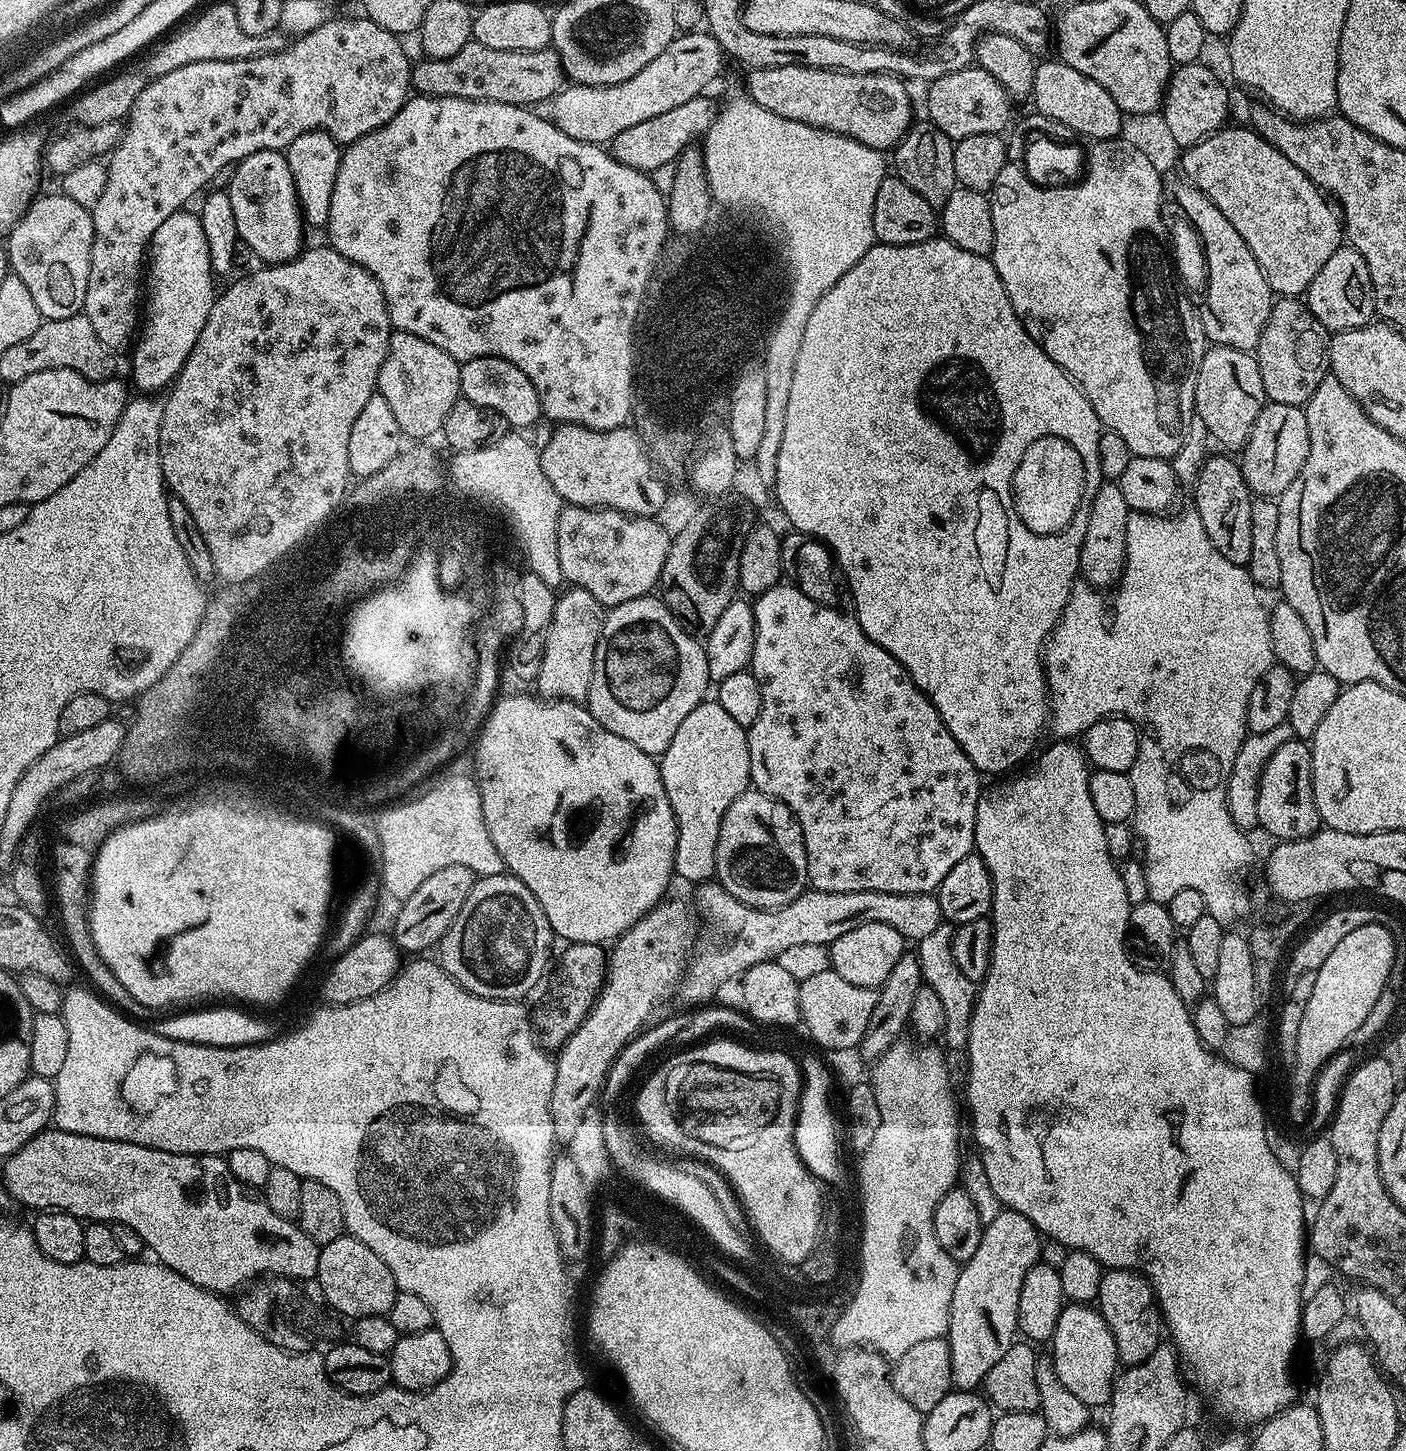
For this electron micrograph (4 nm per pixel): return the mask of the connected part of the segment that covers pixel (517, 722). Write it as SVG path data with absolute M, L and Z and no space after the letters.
M504 694L496 701L492 713L484 722L474 744L474 779L480 785L482 798L482 818L486 818L486 830L490 830L490 842L498 846L505 869L517 876L536 895L546 918L552 924L553 933L564 942L582 944L591 942L601 946L620 939L626 930L635 926L644 915L665 899L668 883L674 880L674 850L676 849L676 819L674 810L666 798L662 786L659 763L642 750L638 750L626 738L610 734L592 717L583 703L574 700L550 700L527 694Z

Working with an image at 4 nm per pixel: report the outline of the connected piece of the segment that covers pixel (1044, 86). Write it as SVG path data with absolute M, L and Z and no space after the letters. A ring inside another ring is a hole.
M1058 58L1037 63L1030 100L1036 103L1035 111L1039 115L1070 126L1077 137L1089 136L1092 142L1117 139L1121 135L1120 127L1126 123L1118 102L1094 78L1082 74L1082 70L1074 70L1074 66L1066 66Z

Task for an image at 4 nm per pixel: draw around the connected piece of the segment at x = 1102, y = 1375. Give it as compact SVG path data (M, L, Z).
M1065 1303L1058 1326L1054 1326L1050 1347L1052 1365L1058 1378L1062 1378L1062 1386L1066 1386L1074 1398L1082 1398L1089 1409L1103 1409L1111 1401L1112 1385L1118 1375L1114 1334L1110 1334L1106 1318L1102 1318L1095 1307Z

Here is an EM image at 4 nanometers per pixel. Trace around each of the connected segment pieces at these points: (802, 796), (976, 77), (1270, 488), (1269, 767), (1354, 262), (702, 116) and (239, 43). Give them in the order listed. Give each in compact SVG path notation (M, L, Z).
M781 582L776 584L770 590L766 590L761 596L755 597L752 604L754 612L754 650L752 651L752 663L750 671L754 674L754 678L758 678L758 690L762 690L762 714L758 714L758 718L753 722L751 728L747 729L748 749L750 750L750 781L751 787L757 792L764 792L767 796L773 796L776 800L780 800L796 815L796 821L802 826L802 834L804 835L804 845L806 846L806 858L808 859L808 882L809 885L817 892L853 892L854 890L878 890L879 892L889 892L890 894L918 894L919 892L935 893L940 887L942 878L946 878L946 874L950 874L950 870L954 870L957 862L962 862L962 858L966 858L973 851L976 842L976 811L978 810L978 798L982 791L981 773L976 771L976 767L970 762L970 758L962 750L962 746L958 746L958 742L954 742L954 738L950 734L950 730L946 730L946 722L938 714L936 707L928 701L927 696L920 691L919 686L912 681L910 674L899 662L891 656L886 650L882 650L882 646L878 646L868 637L862 630L862 626L857 622L855 615L839 612L836 606L827 604L819 604L810 598L806 598L806 594L802 594L802 590L796 587L792 582Z
M969 66L957 72L948 72L942 78L931 81L928 88L927 119L955 142L970 138L970 134L1003 133L1004 127L1013 119L1013 101L1002 90L998 78L986 74L978 66Z
M1265 403L1264 409L1258 414L1254 426L1250 430L1250 438L1245 442L1242 455L1238 463L1248 488L1256 496L1271 496L1278 498L1298 478L1302 466L1306 462L1306 454L1310 450L1310 434L1306 426L1306 414L1299 404L1273 404Z
M1293 738L1284 746L1279 746L1278 750L1271 755L1270 760L1266 762L1258 786L1258 824L1270 835L1277 836L1275 839L1280 842L1301 840L1321 831L1322 825L1318 806L1314 802L1314 786L1312 785L1312 749L1303 739Z
M1342 246L1330 254L1326 266L1322 266L1322 270L1314 274L1314 282L1310 282L1306 303L1314 318L1318 318L1318 322L1322 322L1329 333L1363 328L1373 319L1376 311L1376 295L1372 292L1372 279L1366 258L1362 258L1362 254L1358 254L1358 250L1351 246Z
M704 94L695 96L690 98L690 102L682 102L682 106L674 106L674 110L666 110L666 114L657 114L654 118L646 118L646 122L638 122L638 126L630 126L630 130L622 130L622 134L618 134L610 141L610 151L613 158L634 170L649 174L658 167L671 165L680 153L693 143L691 140L699 141L710 125L715 122L717 105L712 105L706 97L707 95Z
M231 2L212 4L208 9L206 8L195 18L181 23L175 30L167 33L143 57L145 60L142 68L149 77L155 78L162 74L170 74L170 70L178 70L181 66L190 66L190 62L230 62L231 60L261 56L267 52L281 52L286 47L285 37L279 31L271 32L265 36L246 34L246 30L242 30L242 26L238 26L238 16Z

